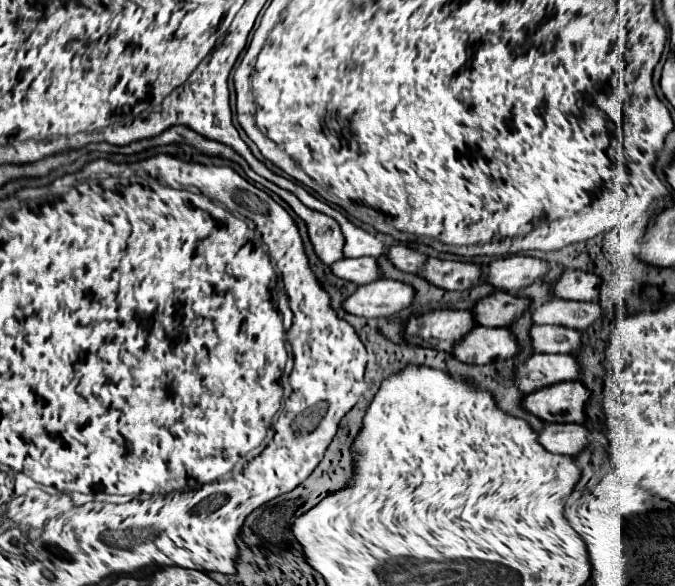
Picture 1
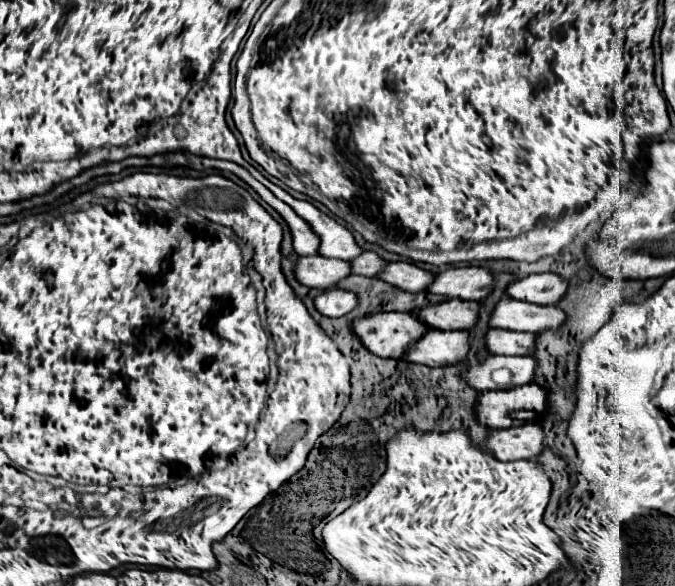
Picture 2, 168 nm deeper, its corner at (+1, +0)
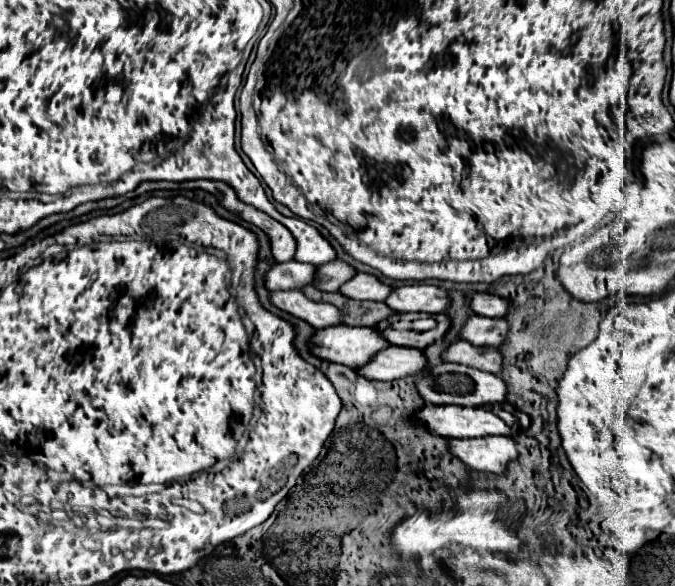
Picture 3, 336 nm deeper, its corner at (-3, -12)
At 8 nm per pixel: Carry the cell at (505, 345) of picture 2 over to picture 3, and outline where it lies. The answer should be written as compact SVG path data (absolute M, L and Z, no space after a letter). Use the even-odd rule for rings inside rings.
M457 340L443 350L441 358L443 362L455 362L455 364L471 366L471 368L491 372L491 374L501 372L501 354L497 352L497 348L491 348L491 346L479 348L465 340Z

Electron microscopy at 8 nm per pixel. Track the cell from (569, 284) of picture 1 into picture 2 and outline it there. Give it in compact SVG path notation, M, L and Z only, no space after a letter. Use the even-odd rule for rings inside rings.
M541 272L541 274L529 274L525 278L519 278L515 284L507 288L509 298L535 302L535 304L555 304L565 296L569 290L569 282L563 276L557 276L555 272Z

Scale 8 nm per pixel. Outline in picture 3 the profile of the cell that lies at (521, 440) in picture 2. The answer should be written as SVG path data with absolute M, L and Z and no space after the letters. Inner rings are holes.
M509 436L453 438L449 440L449 450L465 466L493 474L505 472L505 464L517 458L517 444Z

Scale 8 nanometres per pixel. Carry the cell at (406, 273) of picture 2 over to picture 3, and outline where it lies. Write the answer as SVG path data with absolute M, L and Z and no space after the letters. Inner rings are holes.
M355 274L351 280L347 280L341 288L339 294L351 300L385 300L389 296L391 288L381 284L375 276L371 274Z

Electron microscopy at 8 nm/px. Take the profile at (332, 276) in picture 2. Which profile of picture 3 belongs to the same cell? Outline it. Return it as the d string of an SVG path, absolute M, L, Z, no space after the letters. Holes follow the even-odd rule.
M283 262L273 264L273 268L265 274L263 282L267 290L299 290L305 284L311 284L313 280L313 264L301 264L301 262Z

